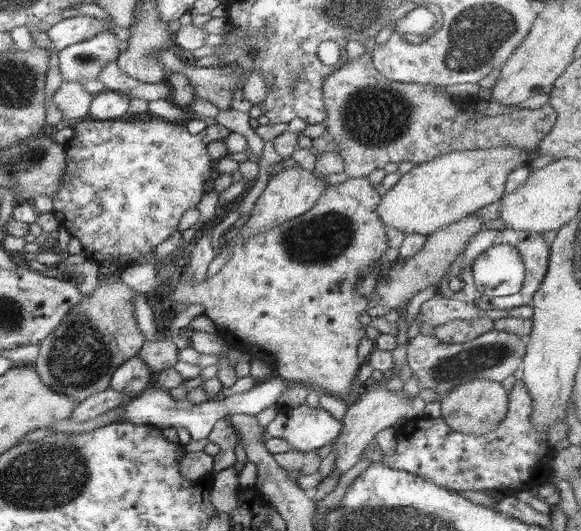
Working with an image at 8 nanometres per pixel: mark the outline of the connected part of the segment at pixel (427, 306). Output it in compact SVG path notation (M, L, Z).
M438 291L433 298L423 302L417 318L420 322L420 332L428 336L435 332L437 326L453 320L474 320L484 316L487 316L484 309L444 296Z

